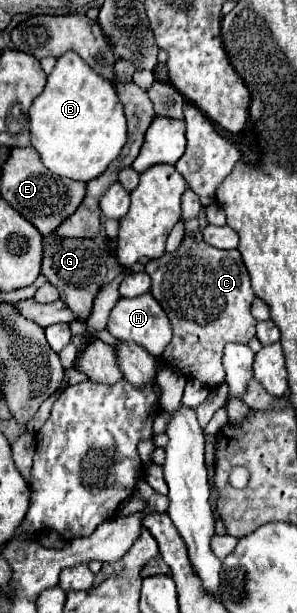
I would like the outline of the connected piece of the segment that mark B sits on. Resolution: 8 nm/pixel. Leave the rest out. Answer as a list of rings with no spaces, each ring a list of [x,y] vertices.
[[[66,52],[60,56],[42,94],[30,106],[30,144],[50,172],[78,182],[98,178],[126,144],[126,118],[114,86],[100,78],[86,62],[82,62],[82,58],[78,58],[78,54]]]

